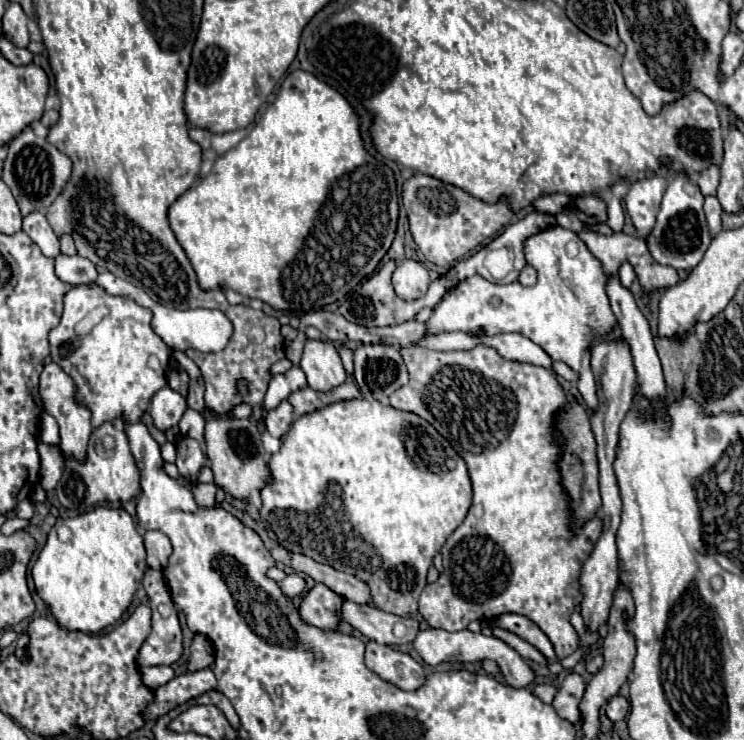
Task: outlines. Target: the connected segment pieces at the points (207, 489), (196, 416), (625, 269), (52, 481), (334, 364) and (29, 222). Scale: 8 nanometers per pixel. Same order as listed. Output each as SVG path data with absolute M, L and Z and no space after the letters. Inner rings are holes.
M193 484L191 486L195 502L201 508L213 508L215 506L215 484Z
M187 408L187 412L179 422L179 428L181 428L181 434L195 438L201 444L201 448L205 448L205 418L199 412Z
M621 264L621 268L619 268L619 280L621 280L621 284L625 286L625 288L631 288L631 284L633 284L633 280L635 280L635 272L633 272L633 268L631 268L631 264Z
M39 442L39 452L41 452L41 486L45 492L53 490L61 478L61 468L63 468L63 458L61 452L53 446L47 446Z
M305 340L299 366L305 372L307 384L313 390L327 392L343 384L347 378L335 346L323 340Z
M31 212L23 218L23 230L29 234L29 238L41 248L41 252L49 258L55 258L59 254L59 238L51 230L47 218L43 212Z

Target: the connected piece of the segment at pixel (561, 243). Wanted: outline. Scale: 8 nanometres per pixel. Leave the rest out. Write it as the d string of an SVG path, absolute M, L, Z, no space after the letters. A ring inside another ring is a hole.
M551 226L525 240L525 258L537 270L535 286L491 284L481 276L471 276L459 282L435 306L431 318L425 322L425 334L465 332L465 334L501 334L519 332L539 344L553 360L565 362L579 374L577 390L589 412L597 410L597 382L589 370L591 348L597 338L613 334L617 320L609 310L609 296L605 282L609 280L601 264L587 250L585 242L571 230Z

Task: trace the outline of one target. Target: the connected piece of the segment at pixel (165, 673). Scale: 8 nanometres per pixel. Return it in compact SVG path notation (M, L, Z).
M151 666L151 668L141 668L141 678L143 684L149 686L151 690L163 686L165 682L175 678L175 672L171 666Z

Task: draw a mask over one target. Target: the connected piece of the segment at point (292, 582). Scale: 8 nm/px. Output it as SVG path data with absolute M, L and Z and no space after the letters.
M289 574L289 576L285 576L285 580L279 582L279 588L281 588L287 596L297 596L297 594L303 592L305 580L303 580L301 576L297 576L297 574Z

